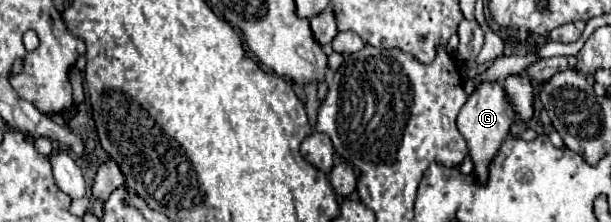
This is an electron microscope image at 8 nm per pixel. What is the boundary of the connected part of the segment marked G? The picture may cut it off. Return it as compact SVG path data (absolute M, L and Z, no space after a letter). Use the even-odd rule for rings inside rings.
M500 82L492 84L478 84L474 92L468 96L466 104L462 106L458 114L458 130L468 142L468 152L474 160L474 174L480 182L486 182L488 176L488 164L498 152L500 144L504 142L510 126L514 122L514 108L510 106L510 100L506 98L506 90L502 90Z

